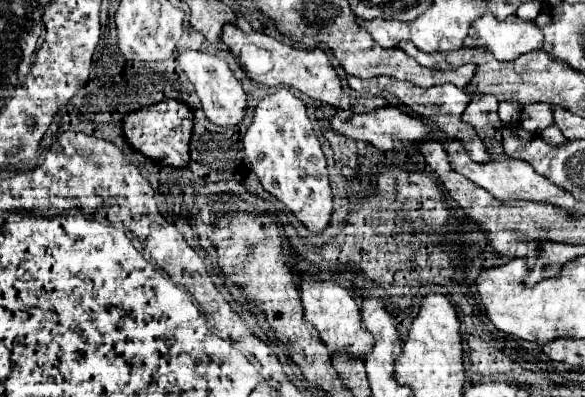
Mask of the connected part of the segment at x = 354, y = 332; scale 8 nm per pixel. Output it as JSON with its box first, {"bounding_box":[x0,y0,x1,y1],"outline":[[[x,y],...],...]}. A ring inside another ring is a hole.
{"bounding_box":[299,275,371,357],"outline":[[[301,275],[299,279],[301,303],[305,309],[305,319],[315,325],[321,341],[329,347],[329,353],[347,351],[353,357],[365,357],[371,351],[371,333],[363,327],[361,309],[353,293],[337,281],[321,281],[313,275]]]}

